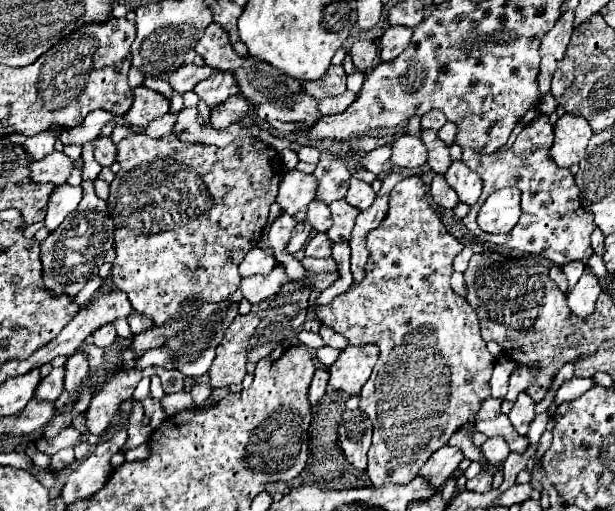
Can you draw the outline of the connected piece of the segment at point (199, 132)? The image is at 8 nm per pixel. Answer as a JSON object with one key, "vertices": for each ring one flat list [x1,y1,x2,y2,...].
{"vertices":[[196,106,192,108,184,108,178,114,178,122,174,126,178,138,182,142,202,142,202,144,214,144,214,146,226,146,232,144,238,138,248,138,250,132,246,128,242,128,240,124,232,124,226,130,216,130,210,124,204,126,196,120]]}

